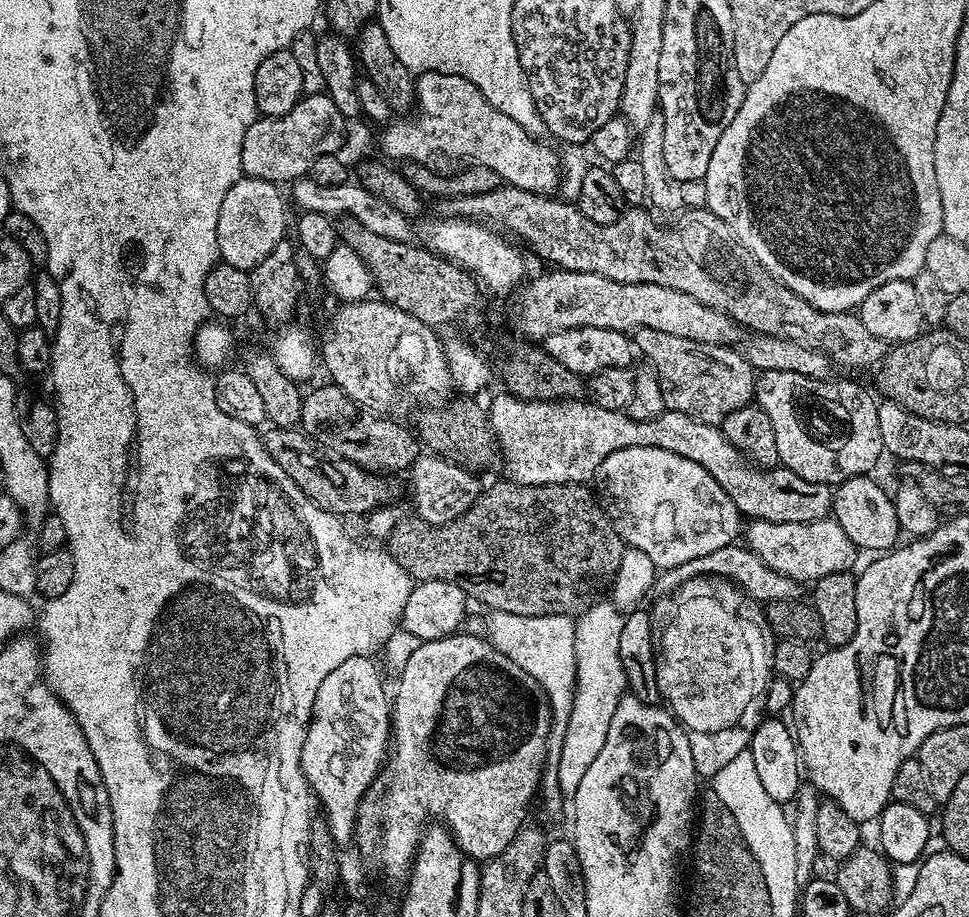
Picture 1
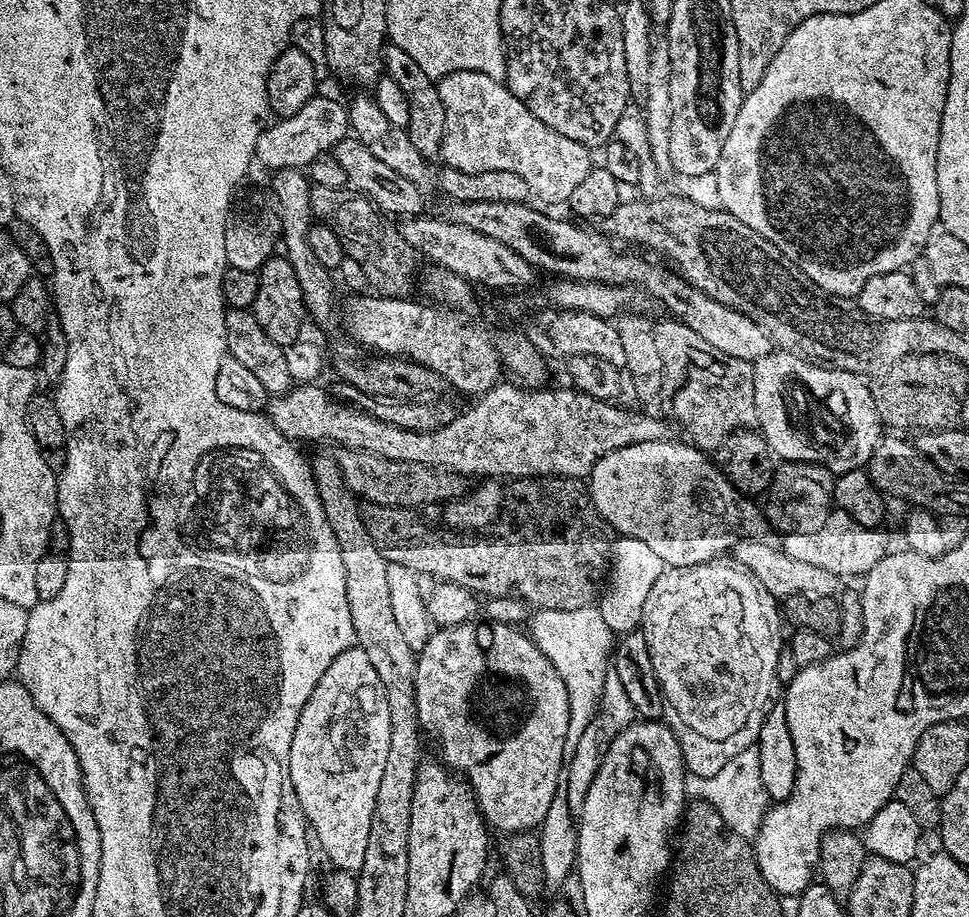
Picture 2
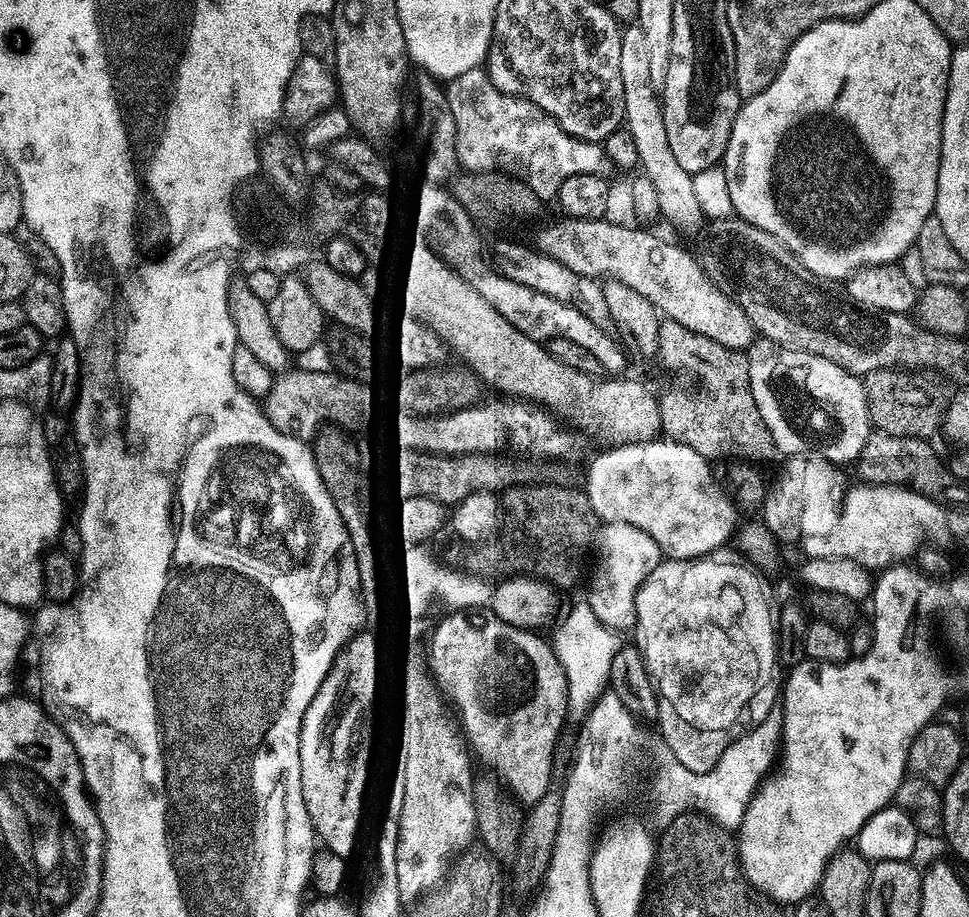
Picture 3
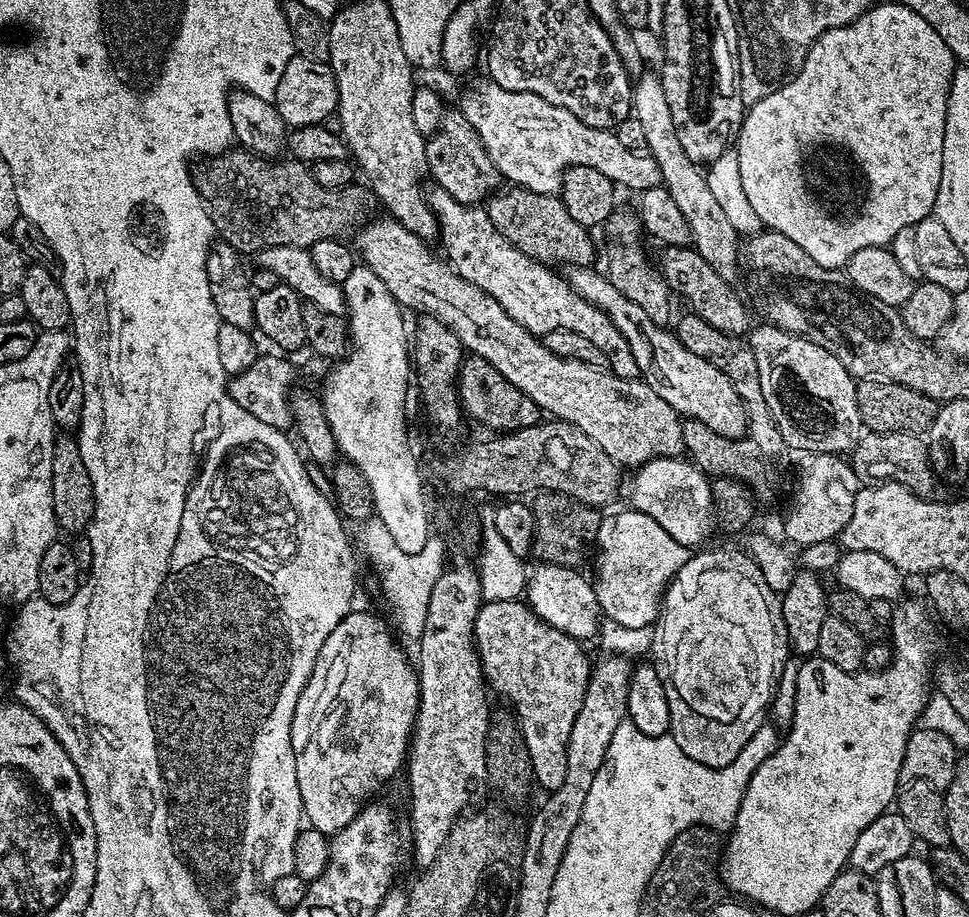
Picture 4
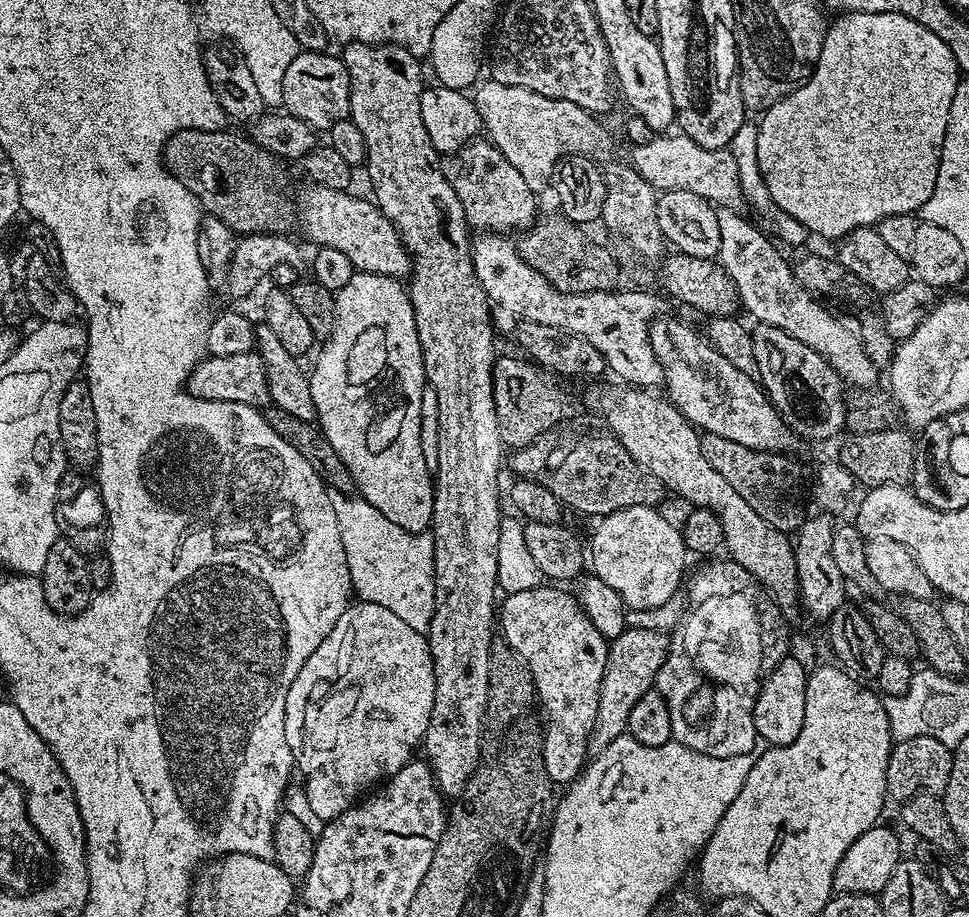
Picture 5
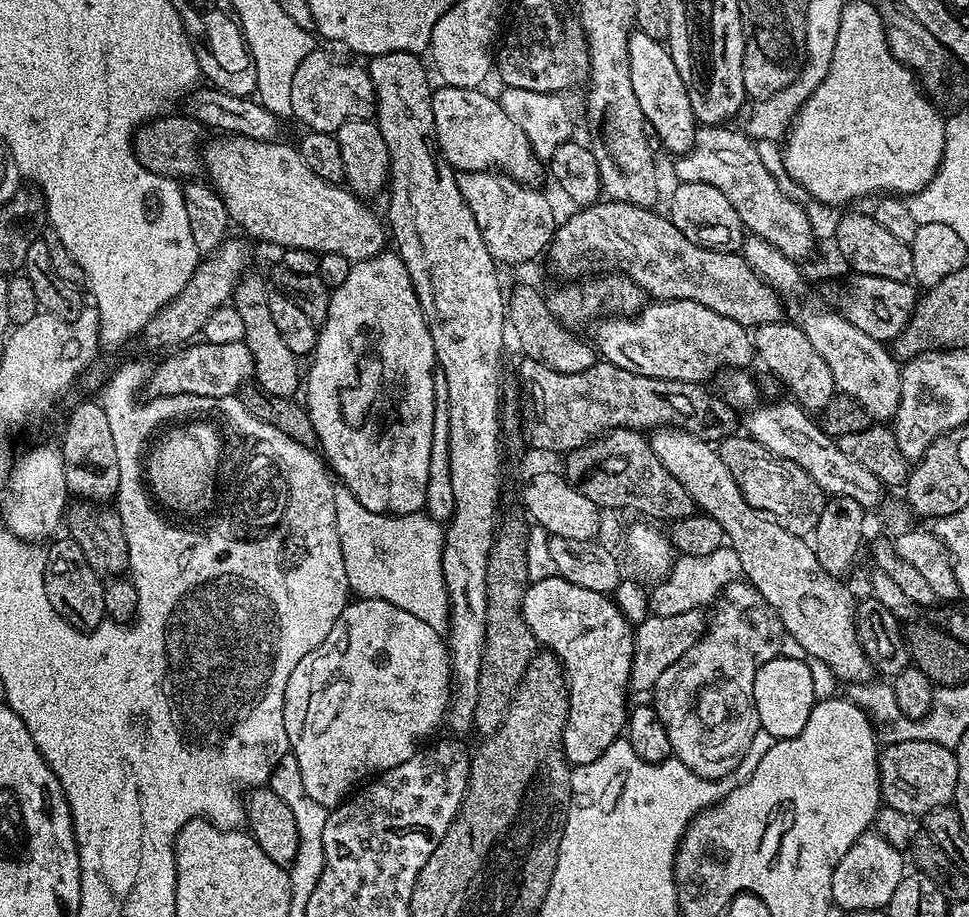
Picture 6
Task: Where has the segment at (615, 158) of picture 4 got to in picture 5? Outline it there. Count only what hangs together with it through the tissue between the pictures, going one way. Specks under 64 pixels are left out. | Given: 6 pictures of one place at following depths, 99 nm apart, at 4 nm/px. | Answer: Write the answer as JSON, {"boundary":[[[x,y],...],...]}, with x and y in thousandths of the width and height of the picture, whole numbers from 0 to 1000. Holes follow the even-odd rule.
{"boundary":[[[505,86],[503,91],[496,91],[490,97],[492,100],[489,100],[491,119],[495,125],[498,143],[502,145],[503,152],[511,157],[513,164],[522,172],[522,177],[526,177],[526,181],[530,181],[530,185],[535,185],[535,190],[539,190],[543,203],[547,203],[549,209],[560,210],[560,205],[566,200],[571,200],[574,181],[583,170],[614,171],[615,166],[621,165],[626,159],[627,146],[615,132],[618,130],[601,116],[592,116],[592,111],[573,109],[535,94],[522,94],[510,86]],[[677,146],[673,155],[651,162],[651,182],[679,207],[712,207],[750,230],[763,230],[769,221],[760,174],[752,162],[724,161],[711,148]]]}

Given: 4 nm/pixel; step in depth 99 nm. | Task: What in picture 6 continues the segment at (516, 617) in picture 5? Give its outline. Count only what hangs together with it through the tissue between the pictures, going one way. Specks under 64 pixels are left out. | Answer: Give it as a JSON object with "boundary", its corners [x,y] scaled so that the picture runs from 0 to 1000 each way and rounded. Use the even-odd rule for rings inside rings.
{"boundary":[[[578,627],[548,634],[541,642],[537,664],[554,703],[577,715],[582,735],[586,738],[586,788],[582,795],[582,826],[590,835],[613,831],[613,827],[620,824],[634,808],[641,806],[646,794],[649,773],[644,772],[644,767],[650,758],[649,742],[655,707],[653,682],[644,673],[644,667],[631,649],[594,639]]]}

